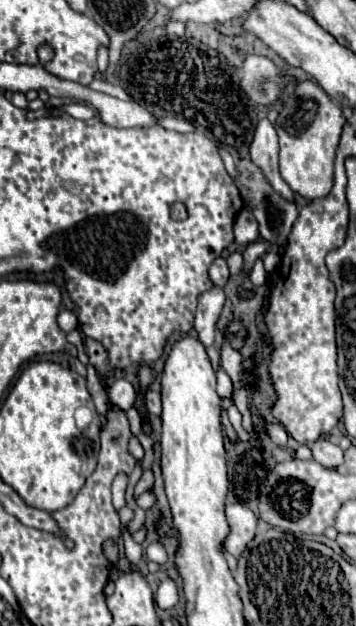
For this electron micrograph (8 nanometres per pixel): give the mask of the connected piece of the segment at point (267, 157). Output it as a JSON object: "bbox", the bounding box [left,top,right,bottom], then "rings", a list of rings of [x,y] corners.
{"bbox":[250,117,294,197],"rings":[[[266,117],[258,121],[254,141],[250,145],[250,157],[256,161],[256,165],[260,165],[260,169],[264,169],[264,175],[268,181],[272,181],[274,189],[284,193],[284,197],[294,197],[292,189],[278,173],[278,137],[274,125]]]}

